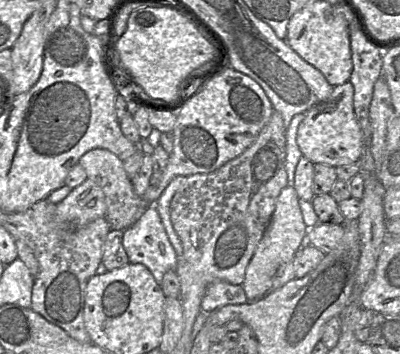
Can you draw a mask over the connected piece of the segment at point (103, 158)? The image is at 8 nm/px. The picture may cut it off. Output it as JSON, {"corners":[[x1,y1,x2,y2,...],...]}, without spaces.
{"corners":[[95,148,86,152,79,160,87,174,88,179,95,181,105,194,107,204,106,220,111,230,124,231,134,225,145,213,148,205,133,189,123,161,107,149]]}

